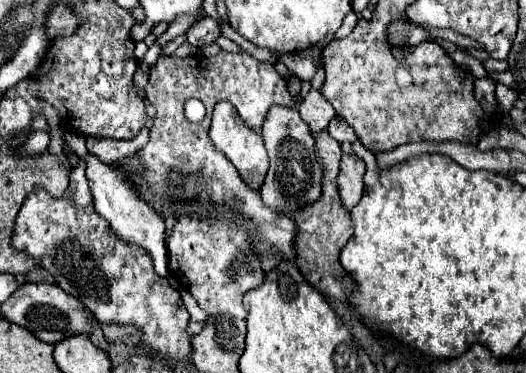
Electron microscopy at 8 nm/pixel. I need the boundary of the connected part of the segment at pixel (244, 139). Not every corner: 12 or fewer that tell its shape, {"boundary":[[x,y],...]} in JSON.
{"boundary":[[214,107],[210,139],[258,191],[268,171],[262,135],[236,109]]}

